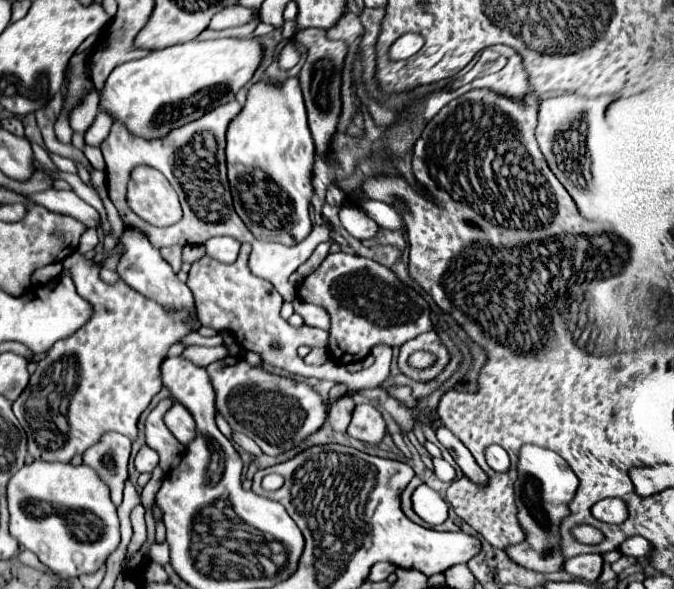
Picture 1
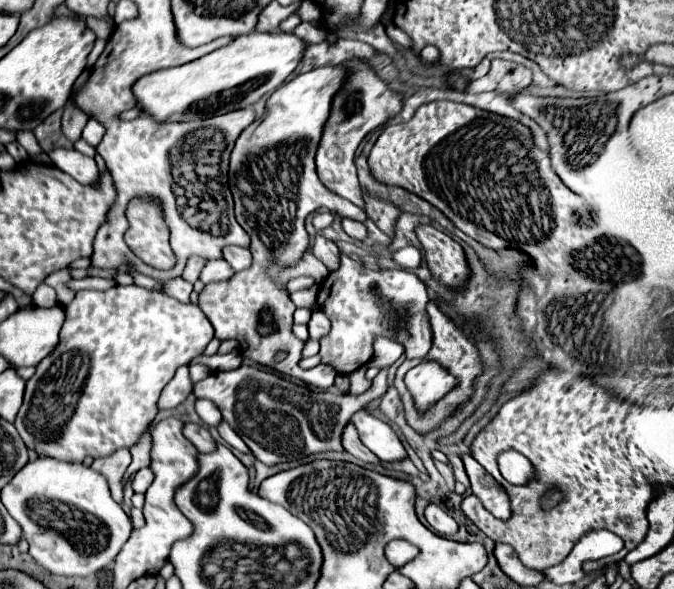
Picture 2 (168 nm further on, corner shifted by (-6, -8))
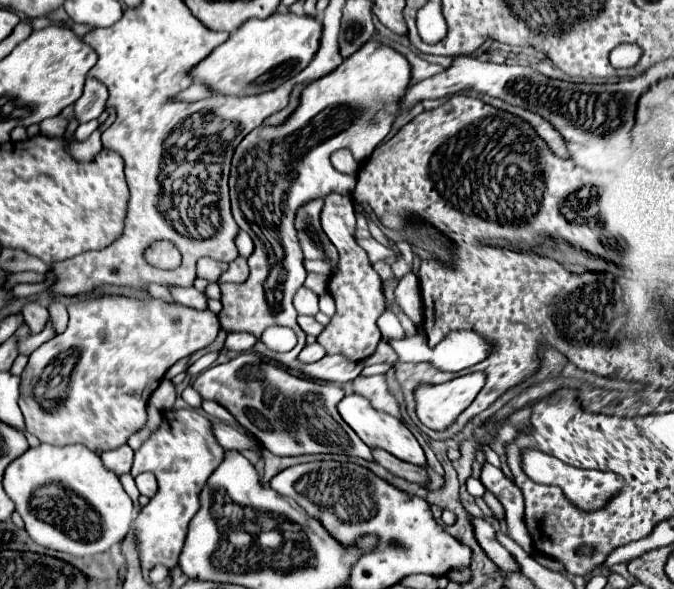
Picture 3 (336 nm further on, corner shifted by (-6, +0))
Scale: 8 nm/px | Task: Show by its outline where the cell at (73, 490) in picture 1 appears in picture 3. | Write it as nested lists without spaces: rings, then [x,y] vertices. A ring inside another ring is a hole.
[[[39,445],[35,449],[27,449],[21,457],[17,457],[7,469],[3,477],[3,489],[17,505],[17,513],[25,521],[25,531],[29,537],[47,549],[69,553],[75,557],[93,557],[109,551],[113,545],[119,545],[131,531],[133,521],[133,503],[123,491],[119,477],[103,467],[99,455],[89,451],[85,445]]]

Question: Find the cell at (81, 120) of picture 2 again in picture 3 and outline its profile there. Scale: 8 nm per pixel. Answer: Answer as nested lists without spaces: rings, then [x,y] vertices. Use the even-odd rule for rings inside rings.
[[[87,79],[83,87],[83,95],[73,103],[75,119],[79,123],[87,123],[91,119],[97,119],[105,111],[105,101],[107,101],[107,91],[99,81]]]

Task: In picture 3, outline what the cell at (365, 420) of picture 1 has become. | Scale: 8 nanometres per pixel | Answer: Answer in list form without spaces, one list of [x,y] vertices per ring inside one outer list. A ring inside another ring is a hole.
[[[351,393],[351,395],[345,395],[343,401],[339,403],[339,413],[341,417],[347,421],[347,425],[361,437],[361,441],[369,447],[379,447],[379,449],[385,449],[389,451],[391,455],[395,455],[397,459],[401,461],[409,461],[413,465],[425,465],[425,453],[421,449],[421,445],[417,443],[417,439],[413,437],[413,433],[393,415],[389,413],[383,413],[383,411],[377,411],[371,407],[371,403],[357,395],[357,393]]]

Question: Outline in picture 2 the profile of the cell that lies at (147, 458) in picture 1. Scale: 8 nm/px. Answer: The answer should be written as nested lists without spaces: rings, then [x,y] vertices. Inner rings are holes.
[[[145,467],[145,469],[141,469],[141,471],[137,471],[137,475],[133,477],[133,481],[131,481],[131,485],[133,485],[133,491],[135,493],[145,493],[147,491],[147,487],[153,483],[153,471],[149,469],[149,467]]]

